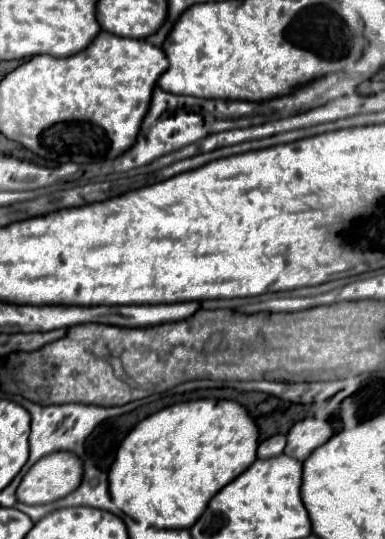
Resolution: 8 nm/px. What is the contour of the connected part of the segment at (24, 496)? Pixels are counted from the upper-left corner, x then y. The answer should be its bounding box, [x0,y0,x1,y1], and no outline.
[17,452,83,504]

